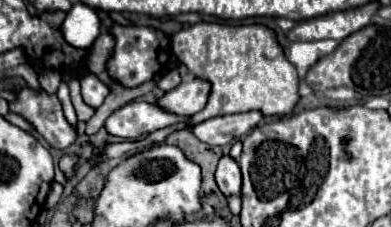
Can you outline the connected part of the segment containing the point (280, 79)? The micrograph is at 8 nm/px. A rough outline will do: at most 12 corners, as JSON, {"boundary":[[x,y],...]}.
{"boundary":[[198,22],[172,52],[212,84],[200,124],[288,118],[300,76],[266,26]]}

